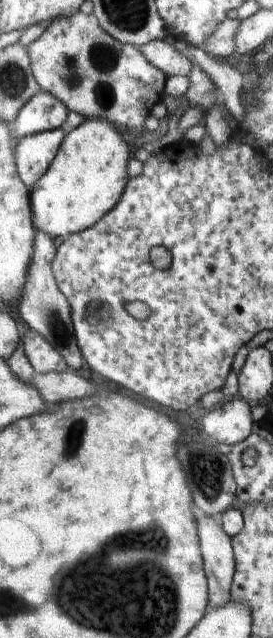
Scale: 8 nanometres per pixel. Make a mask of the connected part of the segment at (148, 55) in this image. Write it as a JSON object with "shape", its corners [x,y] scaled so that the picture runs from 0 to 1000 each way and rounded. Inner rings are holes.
{"shape":[[[560,63],[531,67],[516,74],[516,83],[531,92],[597,111],[604,118],[667,118],[689,121],[700,114],[707,100],[670,83],[656,83],[634,71],[604,67],[597,63]]]}

